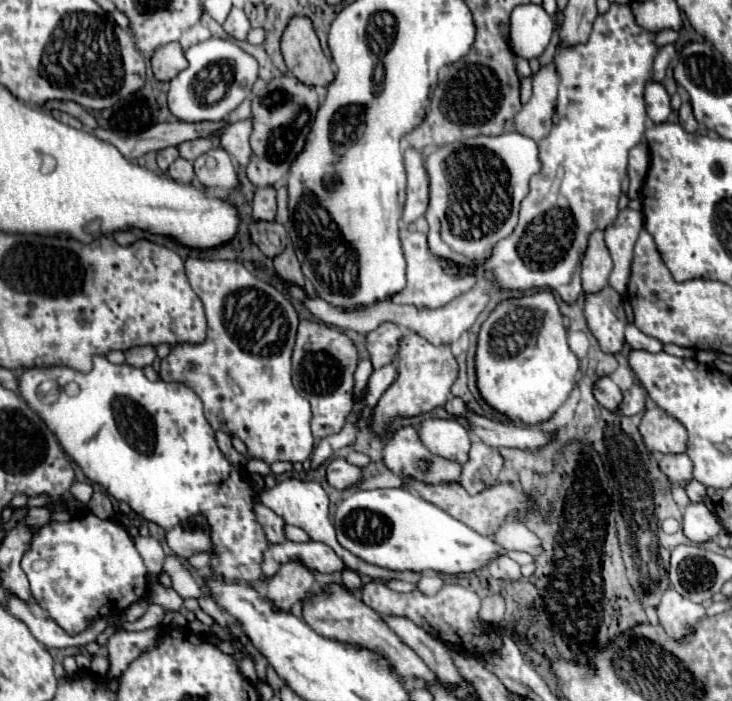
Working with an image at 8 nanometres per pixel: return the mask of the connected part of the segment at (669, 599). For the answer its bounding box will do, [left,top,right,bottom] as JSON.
[657,588,705,638]

